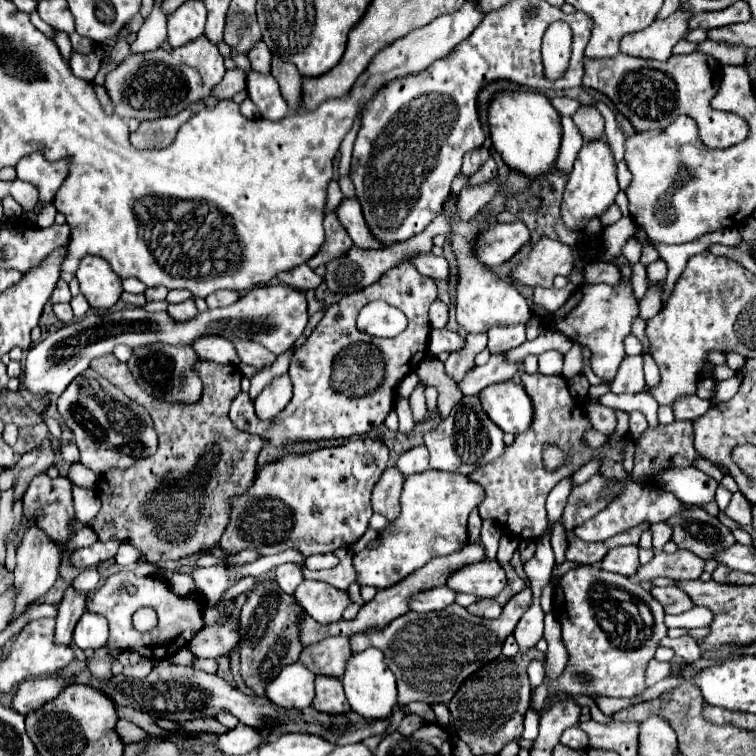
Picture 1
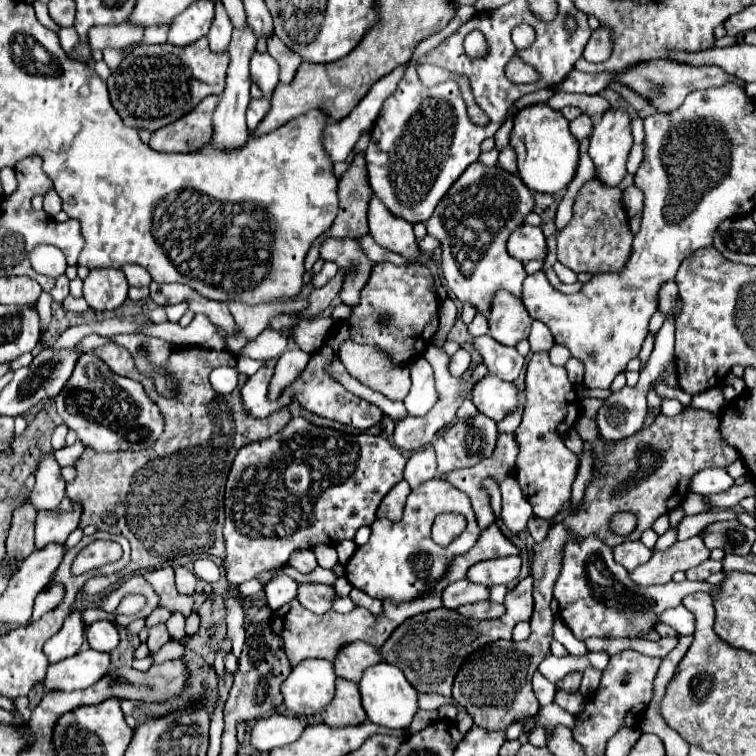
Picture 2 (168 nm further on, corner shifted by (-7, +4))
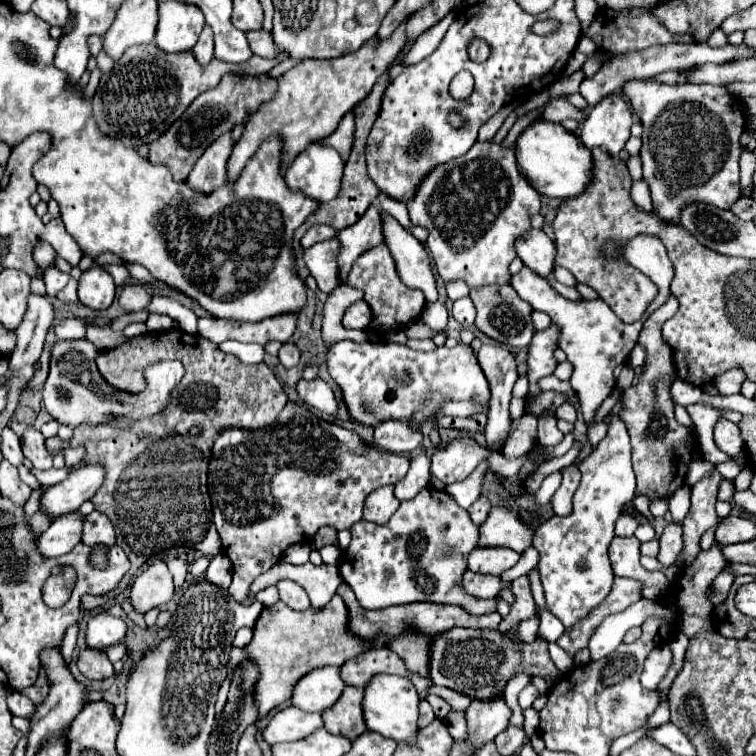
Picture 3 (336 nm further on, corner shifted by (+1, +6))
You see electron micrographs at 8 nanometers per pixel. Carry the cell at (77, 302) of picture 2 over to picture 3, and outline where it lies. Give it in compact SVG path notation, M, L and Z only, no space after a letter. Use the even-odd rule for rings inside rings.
M69 280L69 284L57 294L57 298L61 302L71 302L71 304L79 302L79 298L77 298L77 282L75 280Z

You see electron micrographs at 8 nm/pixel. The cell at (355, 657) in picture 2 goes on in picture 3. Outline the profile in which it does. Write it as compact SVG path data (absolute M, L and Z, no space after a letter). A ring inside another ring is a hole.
M375 646L355 658L351 658L351 662L345 662L341 668L341 678L345 684L349 686L365 686L375 674L379 672L385 672L385 674L399 674L399 676L405 676L409 678L415 686L417 686L417 692L421 698L427 696L427 686L431 684L431 680L427 678L419 678L415 674L411 674L409 670L405 670L405 664L397 658L395 652L391 652L387 646Z

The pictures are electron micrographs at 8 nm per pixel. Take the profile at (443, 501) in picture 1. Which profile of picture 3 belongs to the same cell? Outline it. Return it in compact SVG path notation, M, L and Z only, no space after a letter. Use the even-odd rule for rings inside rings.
M423 488L415 498L401 502L399 510L383 526L361 520L351 528L351 544L339 558L339 574L353 588L359 604L367 610L381 610L395 604L411 602L435 602L435 604L463 604L473 614L485 614L495 610L495 600L477 602L467 598L461 588L461 576L467 570L467 556L477 546L479 528L471 522L465 508L461 508L447 492L435 488Z

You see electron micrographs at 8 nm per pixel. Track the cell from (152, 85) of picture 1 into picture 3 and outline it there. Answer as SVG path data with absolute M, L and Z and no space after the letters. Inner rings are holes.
M155 44L131 46L115 62L113 70L101 76L93 94L93 114L103 134L111 134L113 138L121 138L123 144L139 148L141 144L149 144L163 134L199 94L215 88L225 74L233 72L240 76L257 76L269 72L285 58L287 54L281 52L279 58L265 59L254 55L241 64L223 62L217 58L209 64L199 64L193 52L167 54Z

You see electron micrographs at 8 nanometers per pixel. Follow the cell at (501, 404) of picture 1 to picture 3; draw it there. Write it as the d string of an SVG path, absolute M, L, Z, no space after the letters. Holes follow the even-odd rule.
M373 340L369 344L355 342L339 342L335 344L325 358L331 378L341 386L343 400L349 408L349 414L357 418L365 426L377 426L385 420L405 420L419 426L425 418L435 416L435 406L445 400L471 400L479 406L489 404L489 386L483 370L479 370L477 358L469 346L457 344L455 348L435 348L433 352L417 352L401 344L391 344Z

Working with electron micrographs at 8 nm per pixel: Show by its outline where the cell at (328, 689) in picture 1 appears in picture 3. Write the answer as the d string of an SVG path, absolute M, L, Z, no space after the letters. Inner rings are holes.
M345 686L341 698L331 706L323 716L323 726L331 734L347 736L347 738L357 738L367 730L363 722L363 712L361 712L361 700L363 700L363 688L357 686Z

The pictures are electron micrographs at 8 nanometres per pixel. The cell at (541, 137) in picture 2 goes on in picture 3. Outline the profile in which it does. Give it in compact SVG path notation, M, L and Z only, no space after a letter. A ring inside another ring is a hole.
M535 120L529 124L515 142L515 156L519 170L533 184L539 194L553 198L571 198L585 190L591 180L591 152L577 140L575 134L567 132L561 124L549 120Z

